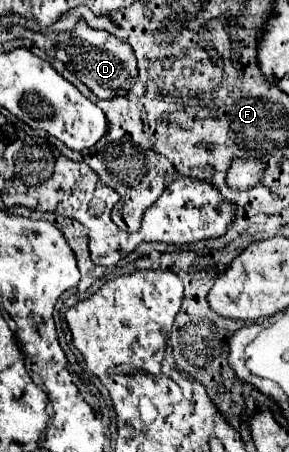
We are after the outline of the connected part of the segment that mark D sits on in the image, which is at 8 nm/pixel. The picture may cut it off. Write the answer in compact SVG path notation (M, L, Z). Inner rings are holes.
M81 21L73 31L73 37L69 33L67 35L57 33L51 39L53 39L51 47L59 47L55 49L55 57L61 59L65 67L69 67L69 71L73 71L75 77L79 77L99 99L125 97L129 89L135 85L139 75L137 59L133 55L133 49L125 41L117 39L115 35L107 31L91 29L85 21Z

